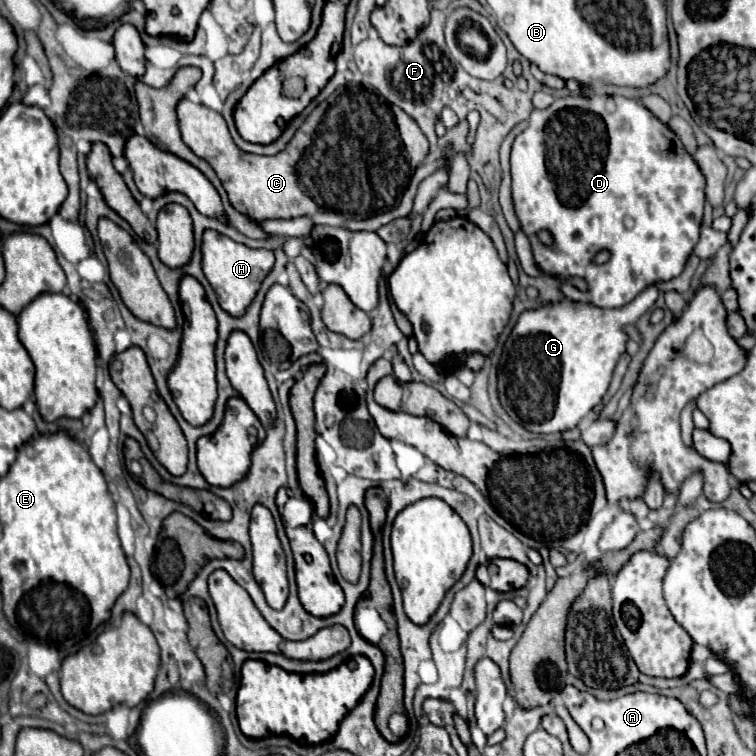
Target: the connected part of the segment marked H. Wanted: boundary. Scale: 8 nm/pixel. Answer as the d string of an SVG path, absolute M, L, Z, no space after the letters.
M214 230L204 232L202 268L204 268L204 274L210 282L210 286L214 288L214 292L220 300L220 306L230 316L244 316L244 312L256 298L256 292L258 292L262 280L270 274L270 270L274 266L274 260L270 256L272 256L272 252L268 252L268 250L252 250L244 244L230 240L228 236L220 236Z

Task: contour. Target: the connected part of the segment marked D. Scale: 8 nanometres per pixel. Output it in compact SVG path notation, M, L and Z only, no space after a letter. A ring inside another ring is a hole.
M596 94L590 98L582 98L582 96L558 98L546 110L534 110L530 114L528 128L522 134L518 134L514 144L512 144L510 166L512 166L514 210L516 210L516 216L522 224L524 234L528 236L528 240L532 244L534 260L540 266L542 274L554 276L554 278L578 276L578 278L584 278L590 286L588 292L578 292L574 286L562 282L560 292L564 294L564 298L568 298L572 302L584 302L584 304L592 304L598 308L622 308L628 302L632 302L642 290L646 290L650 284L658 284L658 282L666 282L666 280L676 278L684 270L688 256L692 254L692 250L698 244L700 224L702 224L702 208L706 202L706 198L704 198L704 176L702 176L698 164L692 160L692 156L684 150L680 138L666 124L660 124L660 120L656 120L656 116L652 116L652 112L648 108L644 108L642 102L636 102L636 100L630 100L624 96L596 96ZM540 230L548 230L552 234L554 242L550 246L540 242L540 238L538 238ZM602 248L610 250L610 260L606 264L596 264L594 256Z

